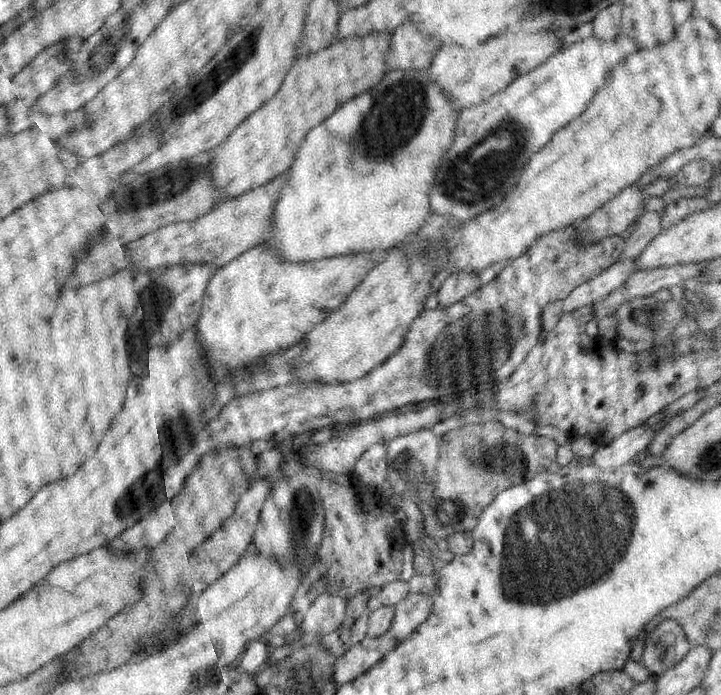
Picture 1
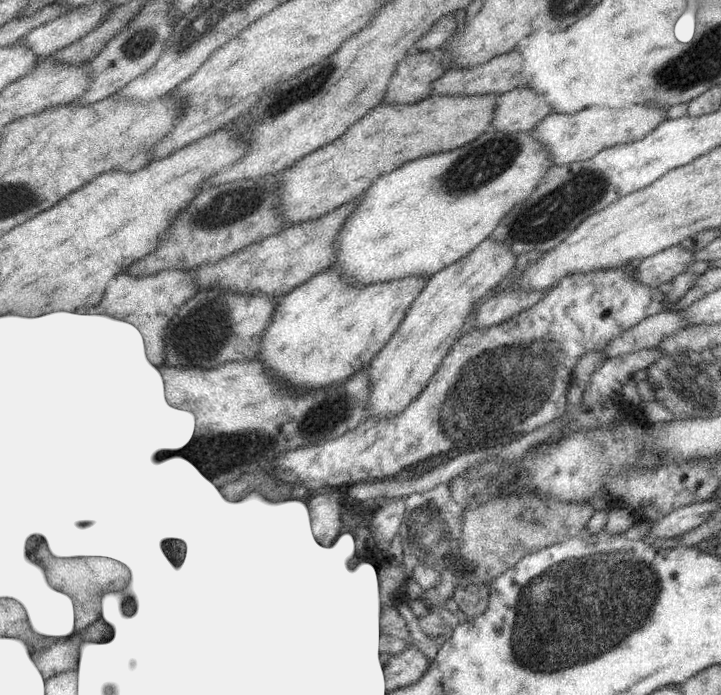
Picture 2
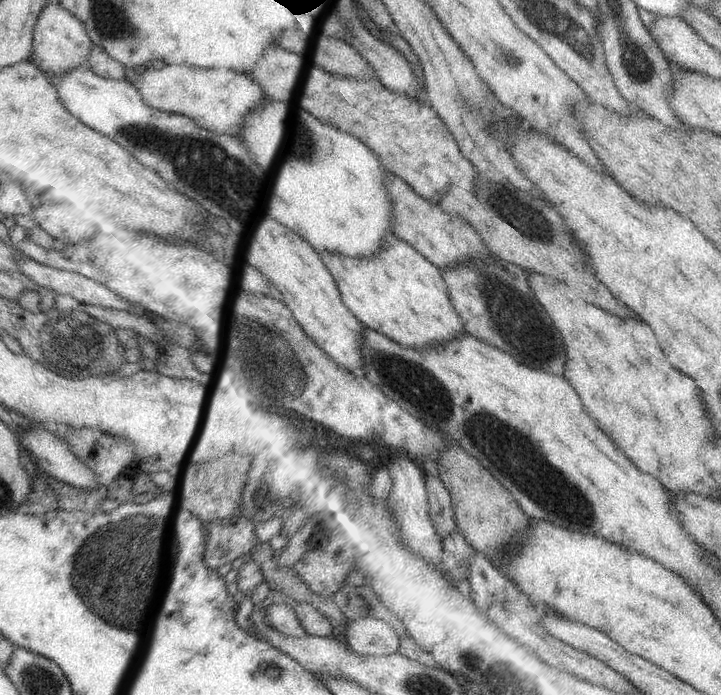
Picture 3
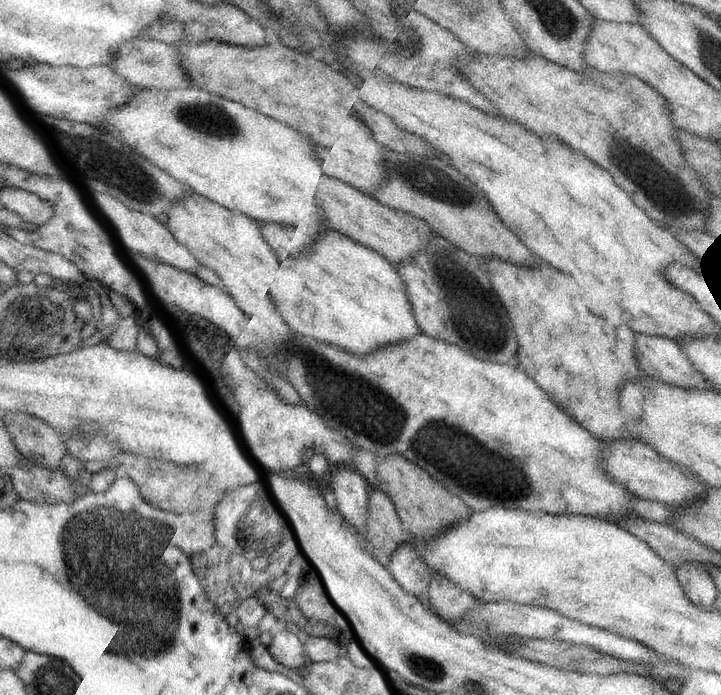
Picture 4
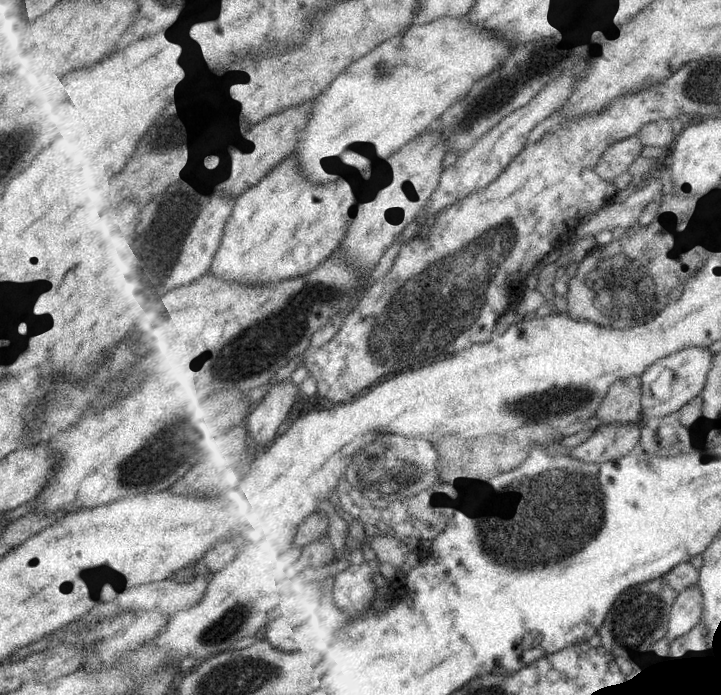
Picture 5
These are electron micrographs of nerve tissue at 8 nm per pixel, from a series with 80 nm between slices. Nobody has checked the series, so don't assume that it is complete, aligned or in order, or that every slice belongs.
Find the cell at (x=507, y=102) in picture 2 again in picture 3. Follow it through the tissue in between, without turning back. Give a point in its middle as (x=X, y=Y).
(x=283, y=75)

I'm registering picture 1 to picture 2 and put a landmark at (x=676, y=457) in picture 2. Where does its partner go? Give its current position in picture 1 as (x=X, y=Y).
(x=629, y=382)

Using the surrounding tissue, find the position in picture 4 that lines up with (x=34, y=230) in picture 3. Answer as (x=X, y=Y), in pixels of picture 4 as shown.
(x=16, y=215)

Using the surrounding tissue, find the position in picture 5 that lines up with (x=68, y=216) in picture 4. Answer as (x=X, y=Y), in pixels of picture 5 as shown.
(x=571, y=175)

